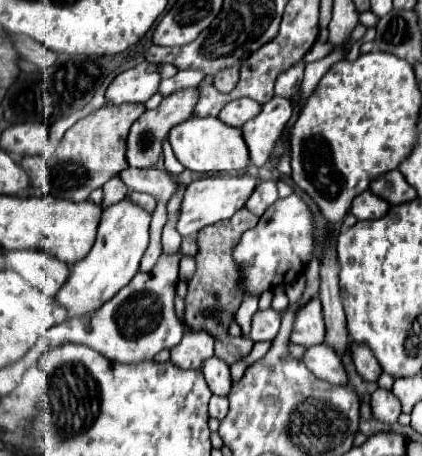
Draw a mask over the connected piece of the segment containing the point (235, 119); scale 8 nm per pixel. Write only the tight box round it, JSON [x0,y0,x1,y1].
[219,99,261,127]

